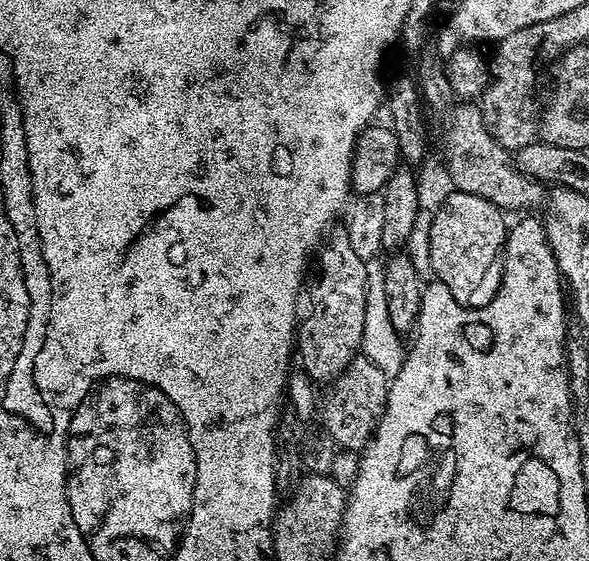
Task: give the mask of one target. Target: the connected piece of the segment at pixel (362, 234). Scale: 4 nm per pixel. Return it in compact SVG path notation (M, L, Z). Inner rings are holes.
M379 194L358 195L348 207L345 234L357 256L366 261L365 321L362 330L361 354L369 358L382 373L385 373L389 378L394 378L403 365L405 344L402 344L402 337L389 317L389 304L385 295L384 261L382 259L373 260L375 254L378 251L381 252L383 248L381 244L383 208L384 204Z

